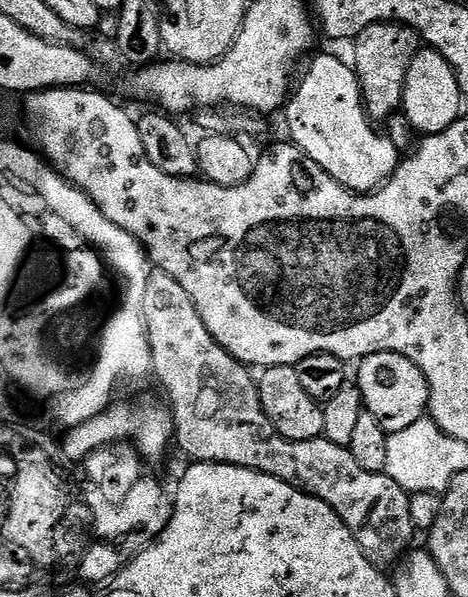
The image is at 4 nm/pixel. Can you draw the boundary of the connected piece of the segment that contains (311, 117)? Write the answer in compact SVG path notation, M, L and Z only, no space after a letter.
M317 54L285 103L290 141L346 190L370 194L399 167L401 152L390 138L375 131L378 129L363 108L363 94L354 69L331 54Z

